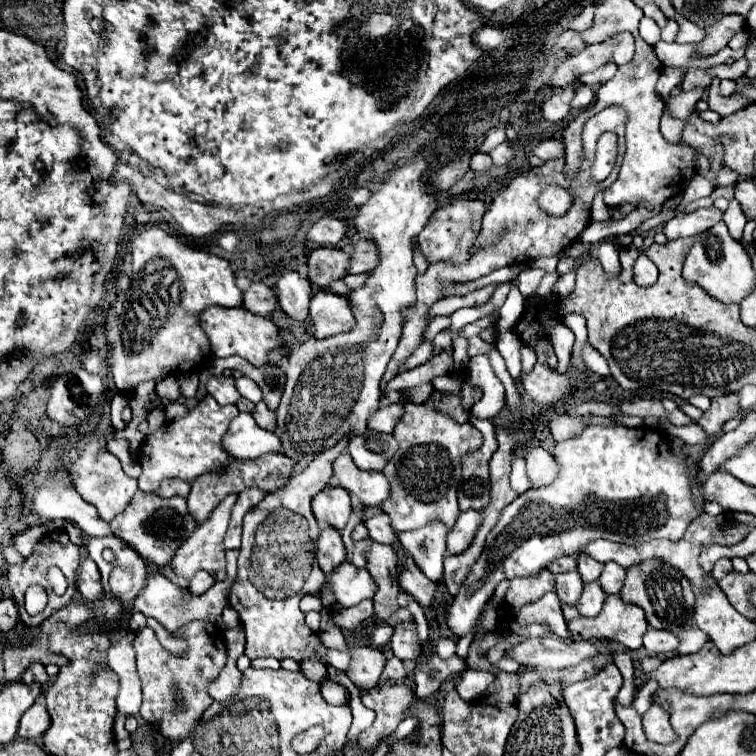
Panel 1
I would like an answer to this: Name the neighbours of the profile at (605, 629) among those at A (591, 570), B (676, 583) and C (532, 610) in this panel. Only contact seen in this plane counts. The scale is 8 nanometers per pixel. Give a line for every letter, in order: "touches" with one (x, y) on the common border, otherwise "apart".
A: apart
B: touches (638, 606)
C: touches (568, 630)

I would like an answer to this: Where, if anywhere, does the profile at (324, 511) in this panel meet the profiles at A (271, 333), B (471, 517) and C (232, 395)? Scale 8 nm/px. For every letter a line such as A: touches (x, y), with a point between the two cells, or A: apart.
A: apart
B: apart
C: apart

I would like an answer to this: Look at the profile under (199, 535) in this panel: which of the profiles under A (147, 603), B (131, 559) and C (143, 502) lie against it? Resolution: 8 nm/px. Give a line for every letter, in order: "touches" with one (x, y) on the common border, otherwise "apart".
A: touches (225, 568)
B: apart
C: touches (182, 543)

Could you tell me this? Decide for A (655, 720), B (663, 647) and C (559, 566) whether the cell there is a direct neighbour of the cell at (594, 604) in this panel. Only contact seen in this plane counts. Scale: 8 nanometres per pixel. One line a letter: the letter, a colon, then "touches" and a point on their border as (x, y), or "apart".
A: apart
B: apart
C: apart

